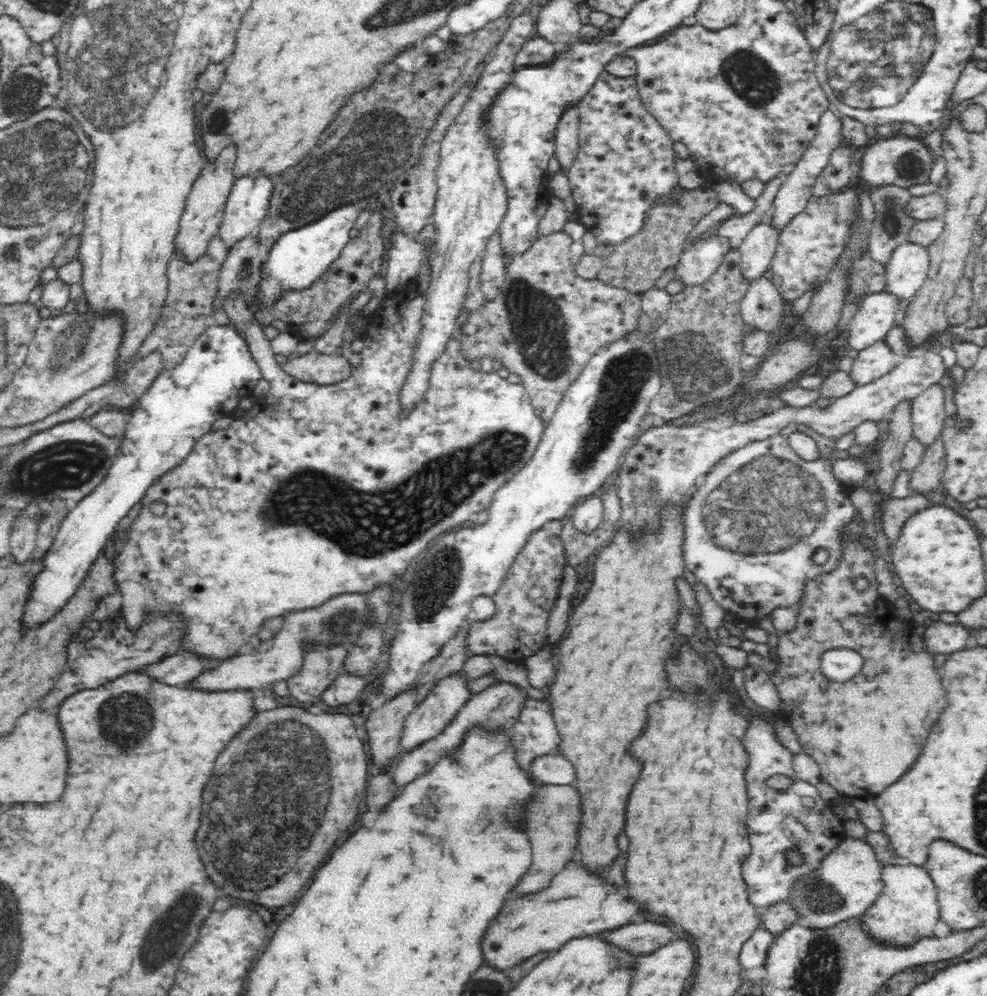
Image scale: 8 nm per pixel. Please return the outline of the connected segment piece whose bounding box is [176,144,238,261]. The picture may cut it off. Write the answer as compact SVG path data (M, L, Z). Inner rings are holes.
M230 144L226 146L214 160L199 172L199 177L194 181L190 194L188 195L185 212L181 219L181 230L177 234L176 249L184 251L186 259L194 261L197 256L206 252L210 240L214 238L222 225L225 216L226 204L232 187L234 186L236 175L234 175L234 162L236 162L236 146Z

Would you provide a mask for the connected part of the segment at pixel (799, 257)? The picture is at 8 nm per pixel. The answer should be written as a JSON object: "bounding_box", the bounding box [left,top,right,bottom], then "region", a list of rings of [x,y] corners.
{"bounding_box":[771,185,860,306],"region":[[[854,185],[837,194],[822,197],[812,195],[802,212],[792,216],[792,220],[780,230],[778,245],[771,260],[771,282],[788,306],[809,289],[818,289],[826,280],[829,268],[840,258],[840,252],[844,252],[850,224],[856,218],[856,209],[860,209],[860,203]]]}

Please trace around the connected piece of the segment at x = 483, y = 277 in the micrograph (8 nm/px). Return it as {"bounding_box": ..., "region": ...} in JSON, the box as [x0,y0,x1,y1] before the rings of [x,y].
{"bounding_box":[479,228,507,301],"region":[[[500,228],[490,236],[480,257],[479,287],[486,301],[494,300],[502,291],[507,276],[504,264],[504,248],[501,246]]]}

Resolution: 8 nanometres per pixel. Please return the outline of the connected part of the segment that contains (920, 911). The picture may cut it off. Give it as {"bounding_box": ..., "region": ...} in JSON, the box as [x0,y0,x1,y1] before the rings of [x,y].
{"bounding_box":[860,863,940,945],"region":[[[912,863],[905,866],[888,865],[882,868],[882,879],[884,879],[884,890],[876,902],[860,915],[866,931],[870,931],[874,937],[880,938],[886,943],[894,943],[894,945],[910,945],[919,938],[932,937],[934,926],[940,919],[940,905],[936,885],[925,867]]]}

